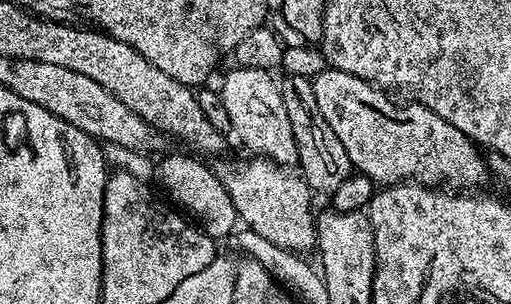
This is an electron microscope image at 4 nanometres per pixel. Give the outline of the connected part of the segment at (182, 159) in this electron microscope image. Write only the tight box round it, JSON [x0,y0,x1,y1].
[153,154,238,240]

